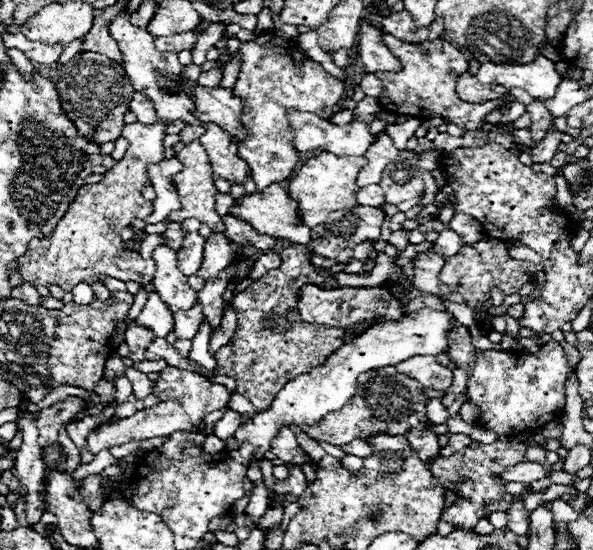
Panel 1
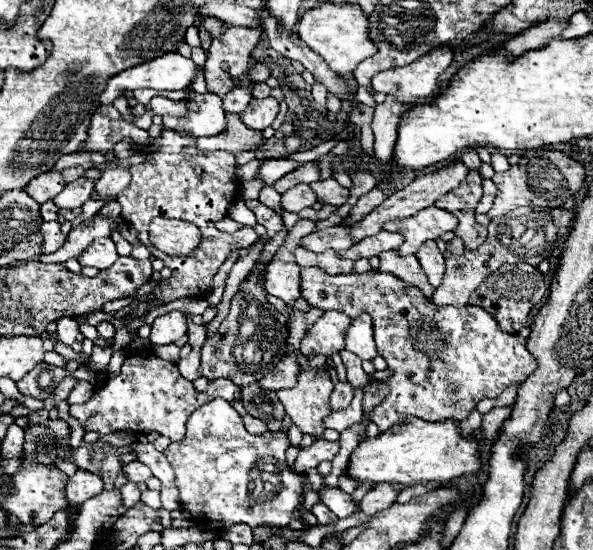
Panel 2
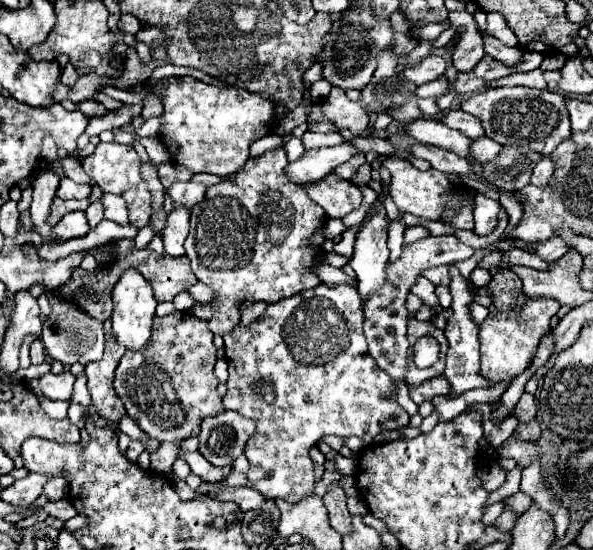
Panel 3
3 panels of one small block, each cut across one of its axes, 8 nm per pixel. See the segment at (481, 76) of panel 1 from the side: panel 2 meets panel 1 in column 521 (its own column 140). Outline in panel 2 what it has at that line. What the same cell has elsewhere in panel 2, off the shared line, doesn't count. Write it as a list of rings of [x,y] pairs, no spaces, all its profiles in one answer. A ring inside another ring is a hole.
[[[172,52],[112,76],[106,84],[106,90],[100,96],[100,102],[114,104],[116,98],[124,96],[126,92],[134,92],[138,88],[184,90],[192,84],[196,74],[198,74],[198,66],[190,58]]]

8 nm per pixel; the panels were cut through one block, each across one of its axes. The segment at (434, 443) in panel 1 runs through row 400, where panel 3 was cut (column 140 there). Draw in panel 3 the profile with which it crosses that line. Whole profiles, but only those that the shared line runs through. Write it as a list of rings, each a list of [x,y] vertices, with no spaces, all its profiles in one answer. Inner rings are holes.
[[[172,312],[164,318],[154,318],[152,334],[148,344],[138,352],[126,352],[116,368],[114,390],[124,402],[128,414],[136,424],[158,442],[180,442],[190,436],[198,436],[200,422],[208,416],[224,412],[222,398],[218,394],[218,380],[214,378],[216,364],[216,346],[212,344],[212,332],[206,326],[206,320],[192,316],[190,312]]]

